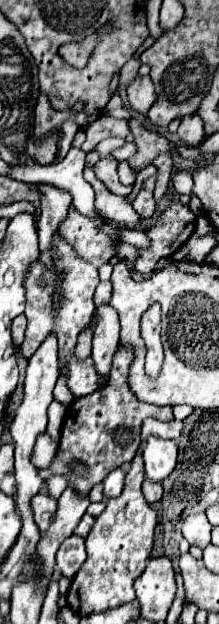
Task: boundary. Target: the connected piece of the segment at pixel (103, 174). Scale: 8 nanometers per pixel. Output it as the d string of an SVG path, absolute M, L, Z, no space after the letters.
M112 156L98 160L98 164L94 166L96 178L98 178L98 180L102 180L102 182L106 184L106 188L108 188L112 194L118 194L118 196L130 194L132 186L122 186L122 184L120 184L118 174L116 174L116 166L118 166L118 160L116 160L116 158L112 158Z

